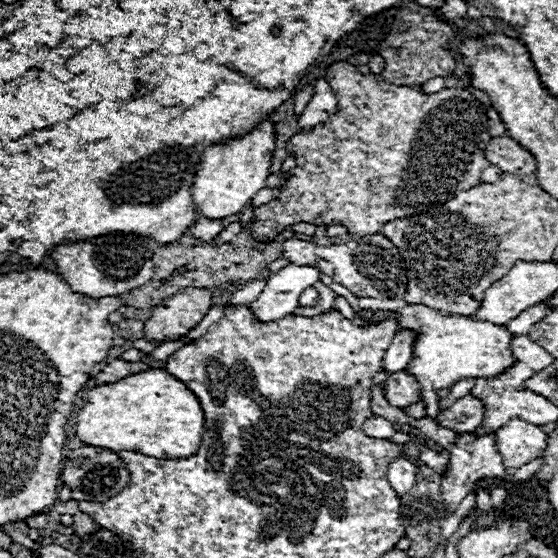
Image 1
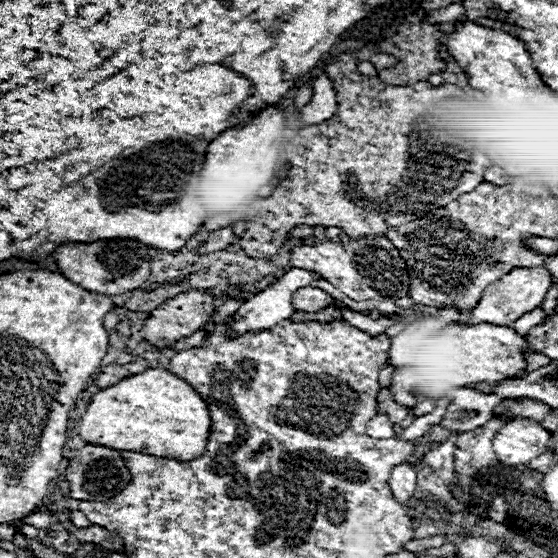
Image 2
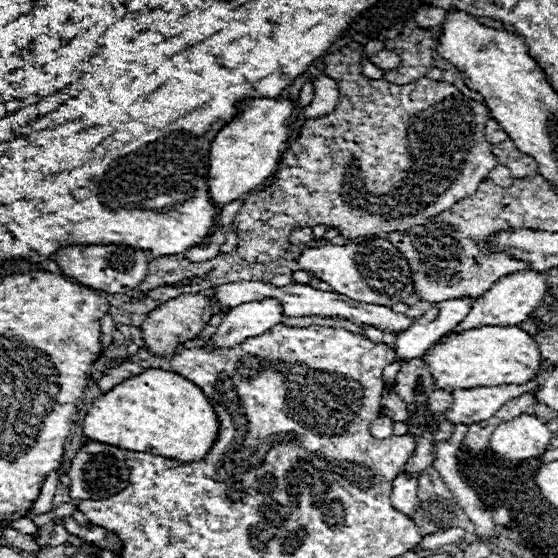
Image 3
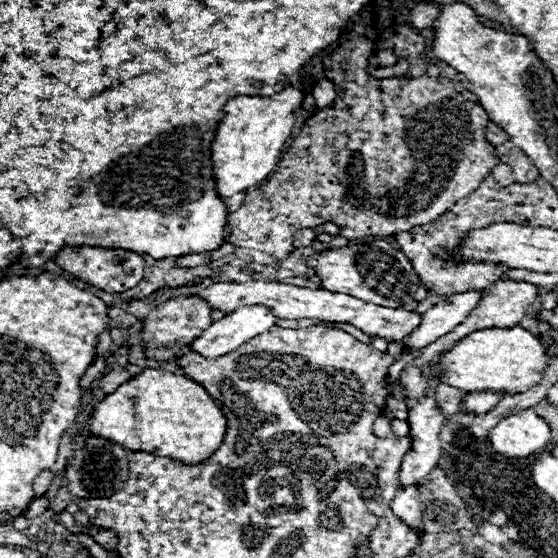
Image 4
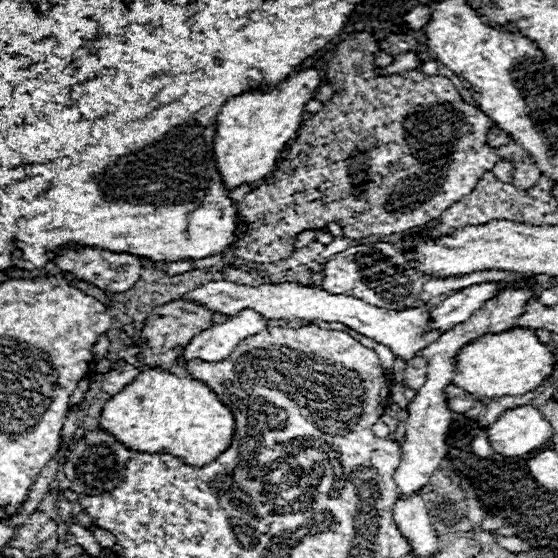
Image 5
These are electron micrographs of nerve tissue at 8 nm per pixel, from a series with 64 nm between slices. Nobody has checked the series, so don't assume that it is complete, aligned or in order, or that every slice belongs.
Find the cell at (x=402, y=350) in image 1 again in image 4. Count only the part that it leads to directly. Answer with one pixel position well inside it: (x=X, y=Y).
(x=436, y=322)

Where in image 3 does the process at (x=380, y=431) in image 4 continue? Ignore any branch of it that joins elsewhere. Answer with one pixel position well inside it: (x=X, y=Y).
(x=383, y=428)

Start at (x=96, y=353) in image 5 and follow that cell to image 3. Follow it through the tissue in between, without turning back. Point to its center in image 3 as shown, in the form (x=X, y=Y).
(x=108, y=326)

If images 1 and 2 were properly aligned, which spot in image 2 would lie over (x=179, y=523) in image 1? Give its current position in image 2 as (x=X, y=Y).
(x=179, y=523)

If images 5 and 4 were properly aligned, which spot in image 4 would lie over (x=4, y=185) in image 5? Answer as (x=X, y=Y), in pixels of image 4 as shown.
(x=4, y=185)

